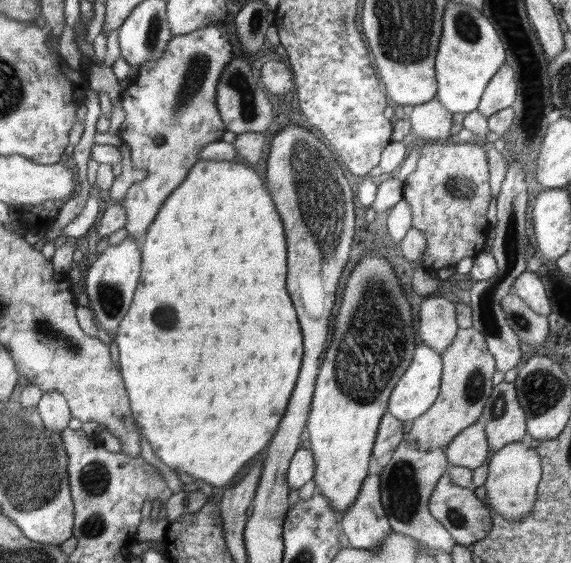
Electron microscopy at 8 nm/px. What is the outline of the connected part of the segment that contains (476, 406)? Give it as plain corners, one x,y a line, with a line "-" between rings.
470,327
469,329
458,328
455,339
452,344
441,353
442,357
442,378
440,382
439,394
437,400
431,405
429,410
421,415
418,419
413,421
413,428
408,434
409,448
413,450
419,450
421,452
431,452
431,450
443,450
449,446
455,435
461,430
469,428
469,426
475,424
479,418
485,404
489,400
490,394
493,390
492,377
496,371
496,361
489,353
485,336
477,331
475,328

